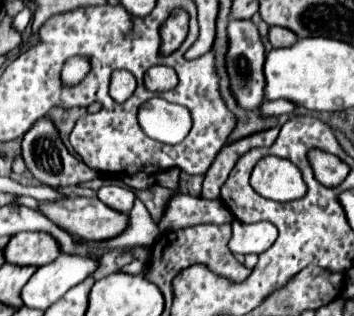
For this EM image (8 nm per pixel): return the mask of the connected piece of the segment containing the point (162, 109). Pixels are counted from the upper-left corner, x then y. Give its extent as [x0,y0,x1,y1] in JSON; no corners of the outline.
[138,98,192,144]

